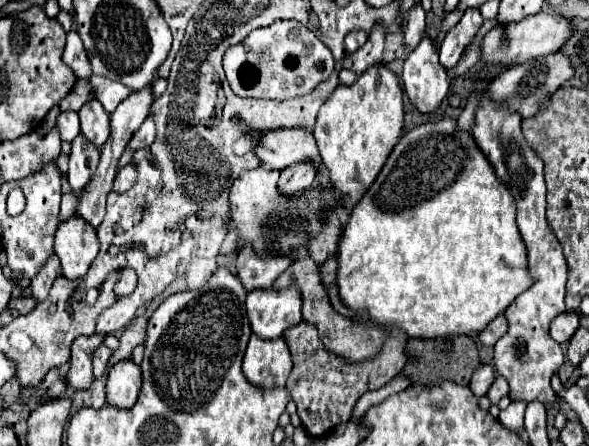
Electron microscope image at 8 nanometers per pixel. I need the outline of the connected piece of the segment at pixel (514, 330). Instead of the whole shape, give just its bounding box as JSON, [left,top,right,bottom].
[473,97,567,407]

